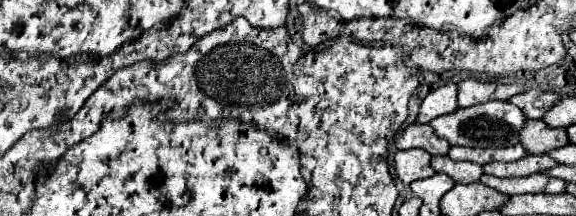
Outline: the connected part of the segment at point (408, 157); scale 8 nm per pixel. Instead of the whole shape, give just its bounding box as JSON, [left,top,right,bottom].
[394,149,436,185]

